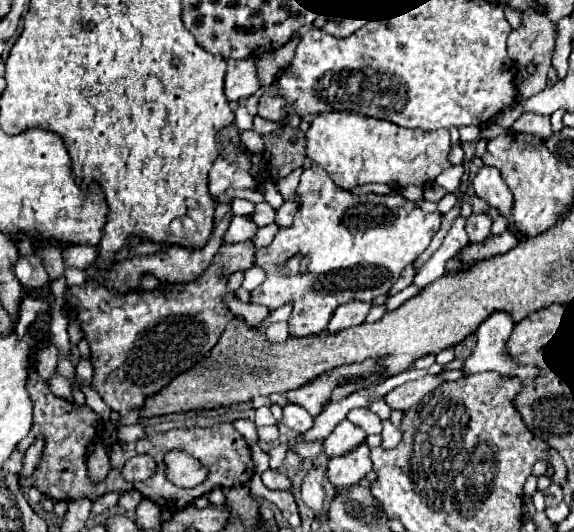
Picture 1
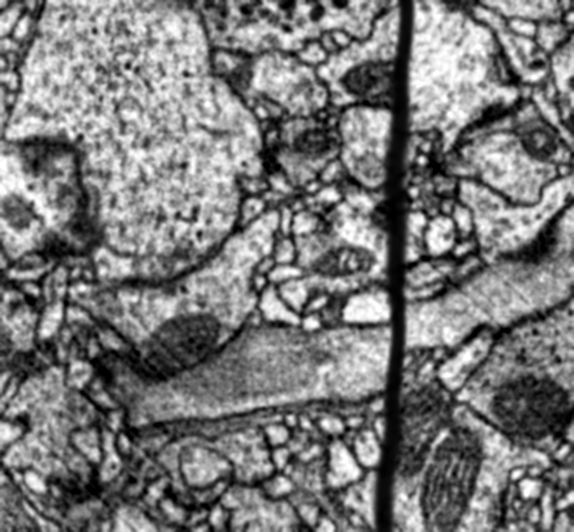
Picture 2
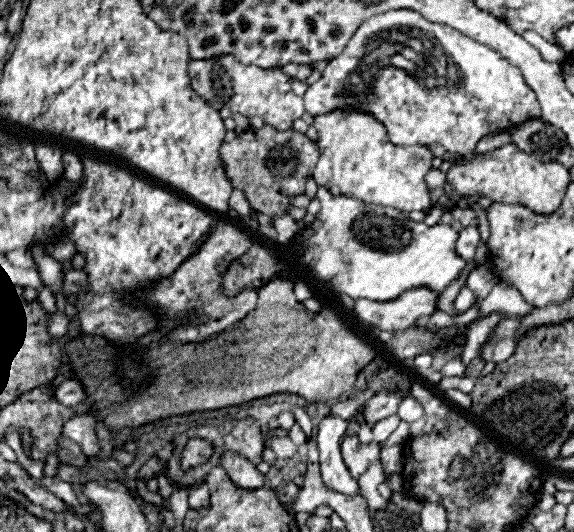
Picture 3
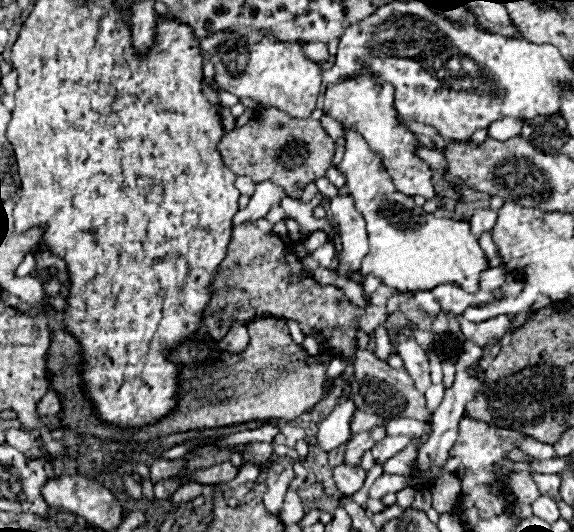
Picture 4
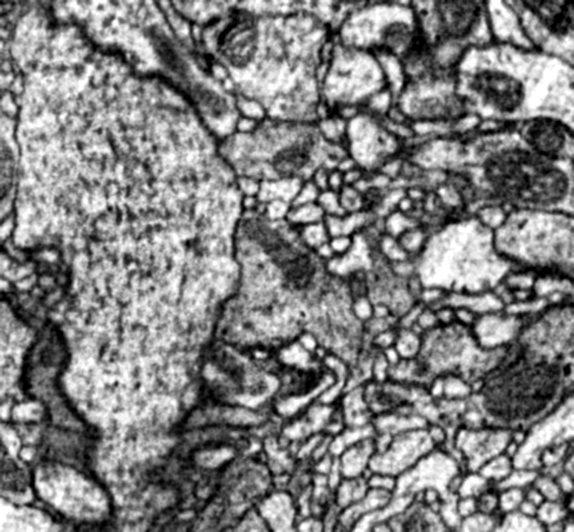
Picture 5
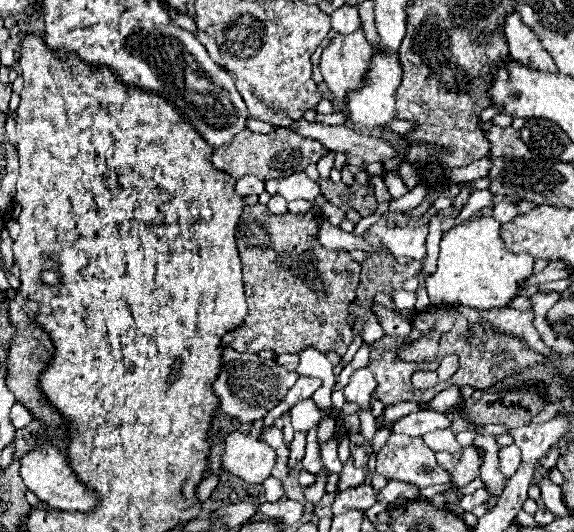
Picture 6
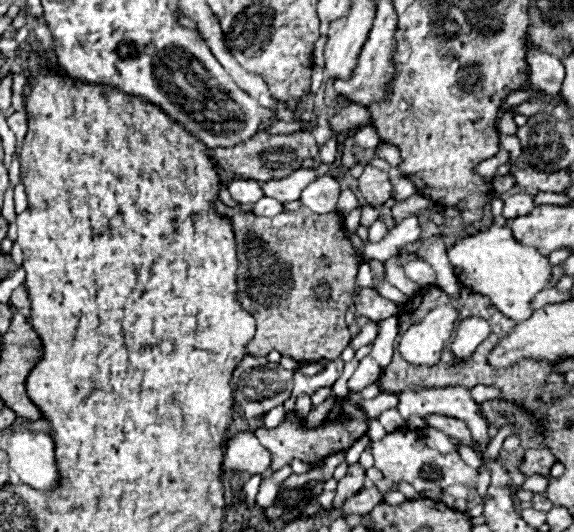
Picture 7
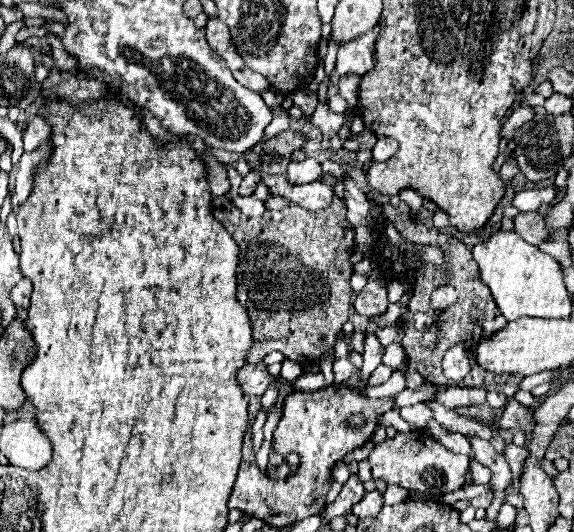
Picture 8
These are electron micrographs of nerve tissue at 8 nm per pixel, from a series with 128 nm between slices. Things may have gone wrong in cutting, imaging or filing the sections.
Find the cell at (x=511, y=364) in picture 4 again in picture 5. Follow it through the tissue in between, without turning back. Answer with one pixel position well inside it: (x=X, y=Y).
(x=566, y=341)

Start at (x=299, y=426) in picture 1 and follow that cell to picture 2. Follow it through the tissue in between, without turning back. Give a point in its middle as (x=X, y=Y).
(x=331, y=424)

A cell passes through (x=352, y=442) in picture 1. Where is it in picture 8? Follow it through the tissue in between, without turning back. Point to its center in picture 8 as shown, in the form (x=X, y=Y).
(x=371, y=505)

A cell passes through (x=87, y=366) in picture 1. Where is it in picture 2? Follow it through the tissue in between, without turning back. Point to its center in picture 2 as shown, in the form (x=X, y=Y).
(x=94, y=352)

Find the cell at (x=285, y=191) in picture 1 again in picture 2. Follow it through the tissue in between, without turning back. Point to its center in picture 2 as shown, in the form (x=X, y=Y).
(x=336, y=173)

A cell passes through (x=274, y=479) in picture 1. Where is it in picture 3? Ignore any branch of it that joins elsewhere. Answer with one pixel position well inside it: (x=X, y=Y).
(x=240, y=469)

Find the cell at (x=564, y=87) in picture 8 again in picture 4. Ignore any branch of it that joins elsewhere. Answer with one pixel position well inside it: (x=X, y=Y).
(x=495, y=19)

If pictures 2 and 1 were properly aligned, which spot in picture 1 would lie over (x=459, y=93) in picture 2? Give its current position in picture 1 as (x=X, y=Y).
(x=478, y=93)

